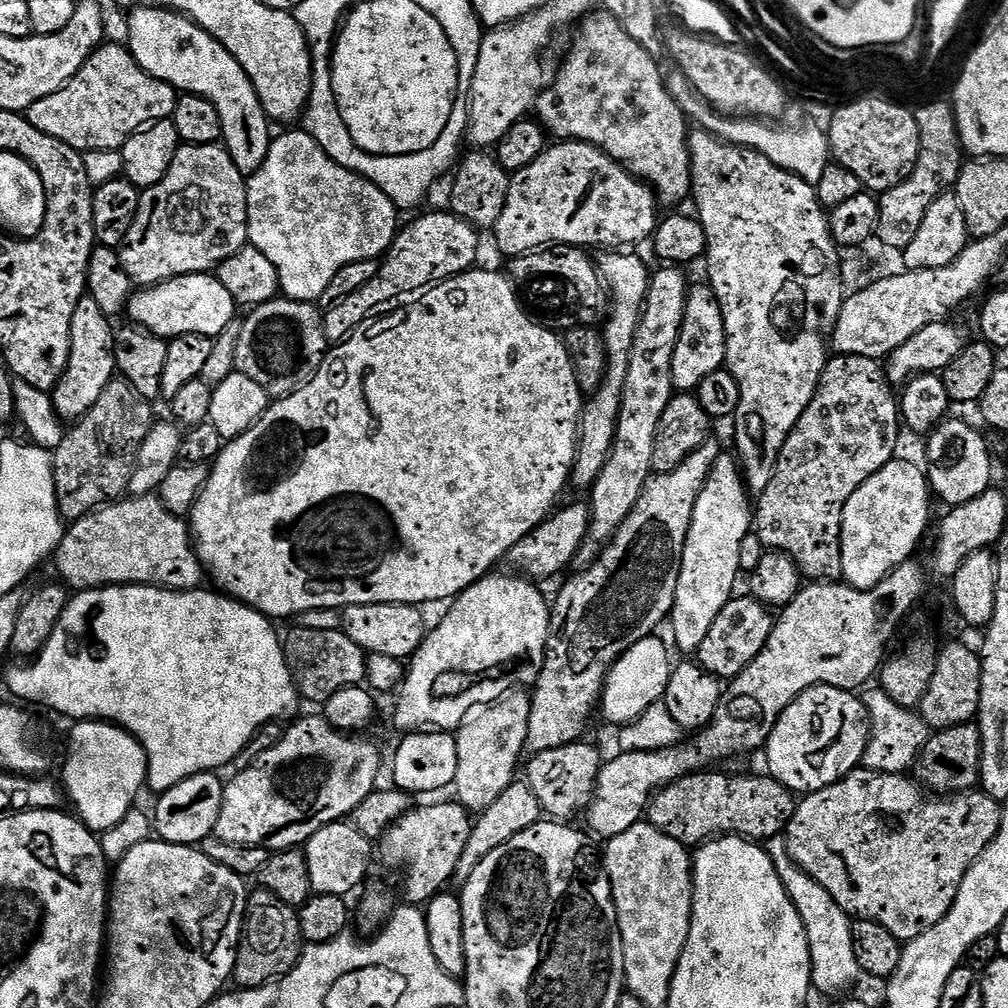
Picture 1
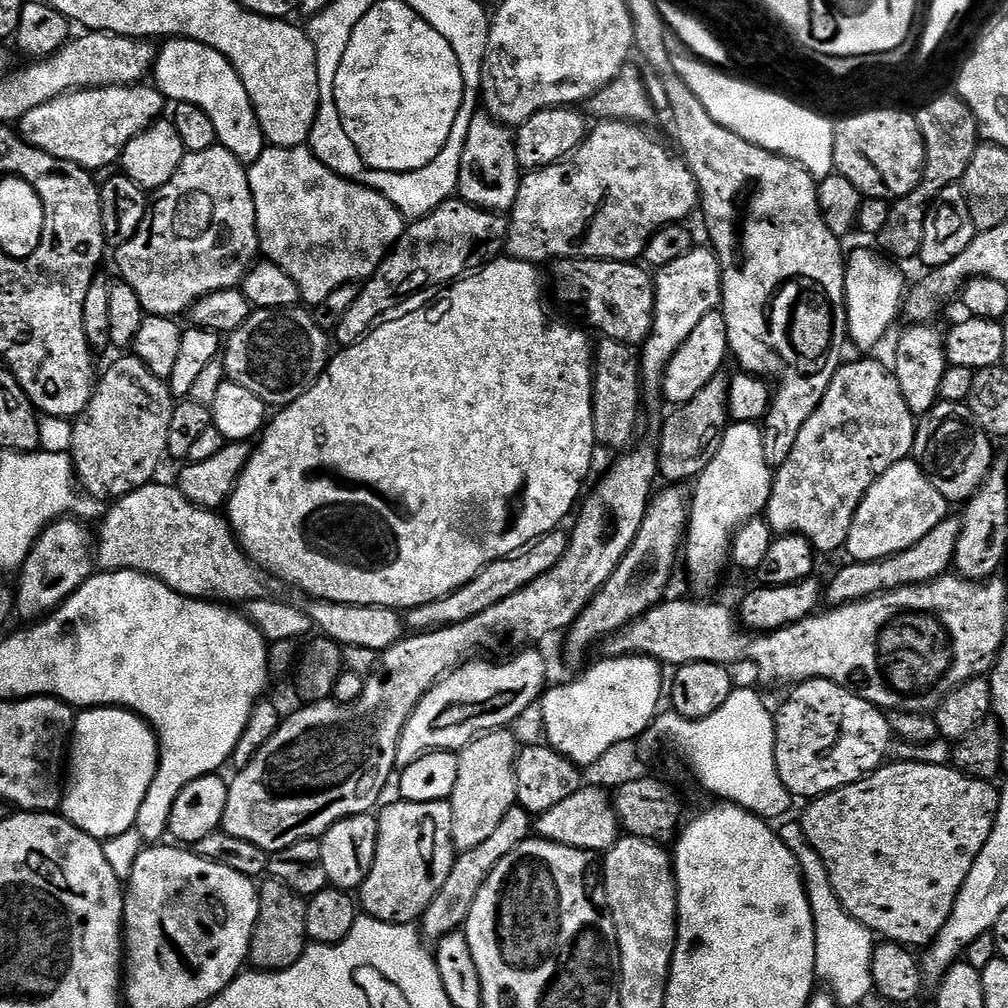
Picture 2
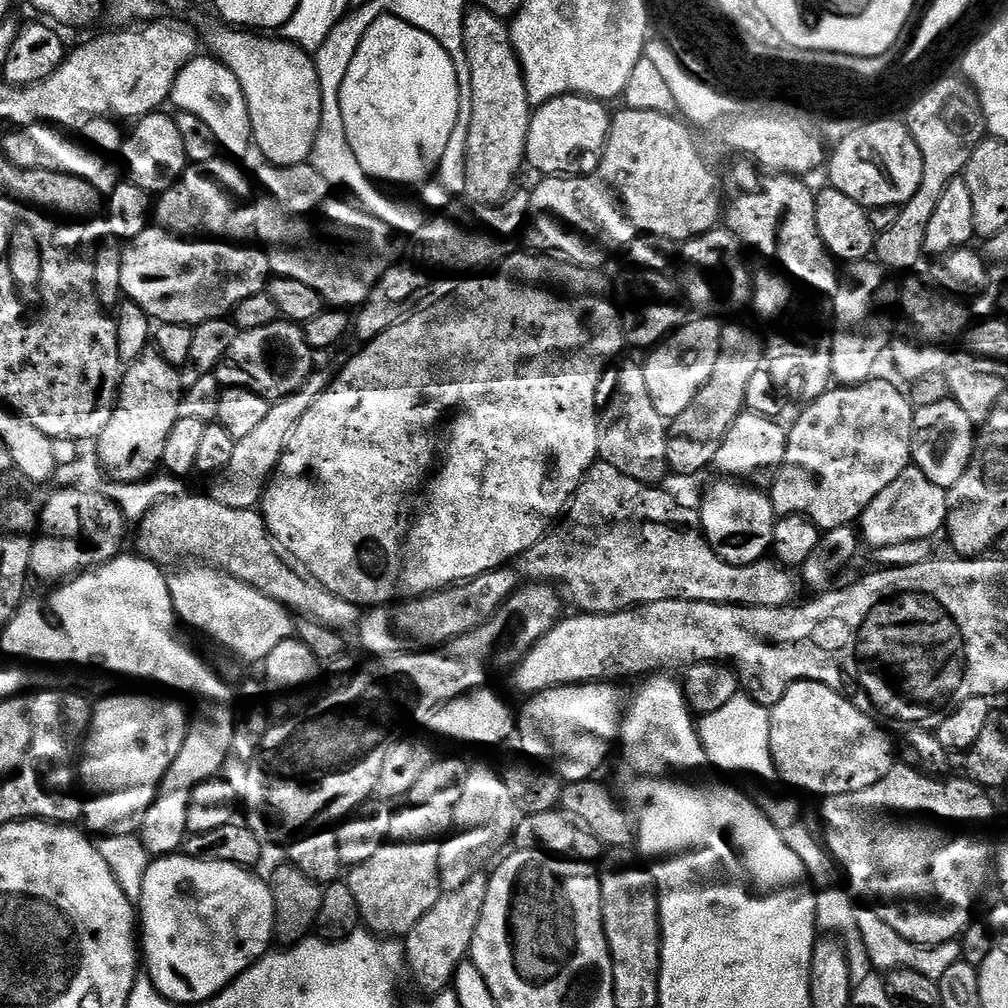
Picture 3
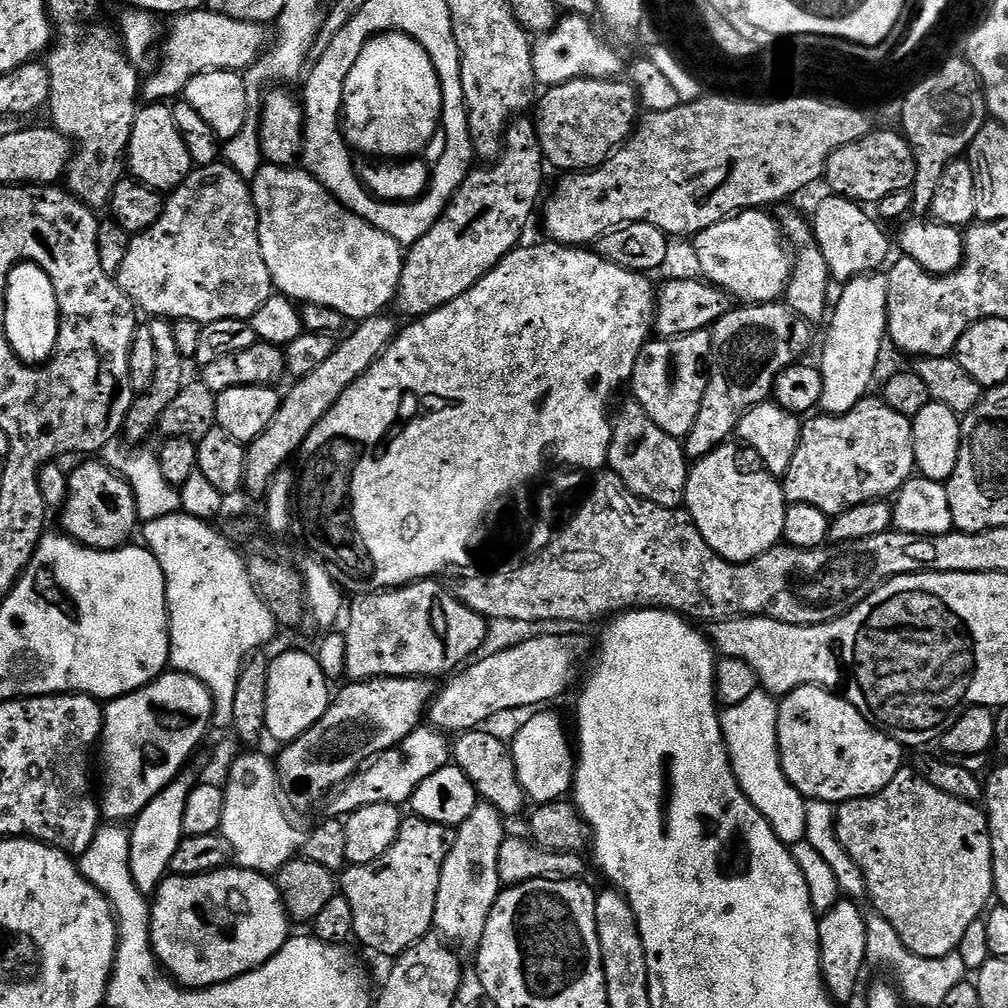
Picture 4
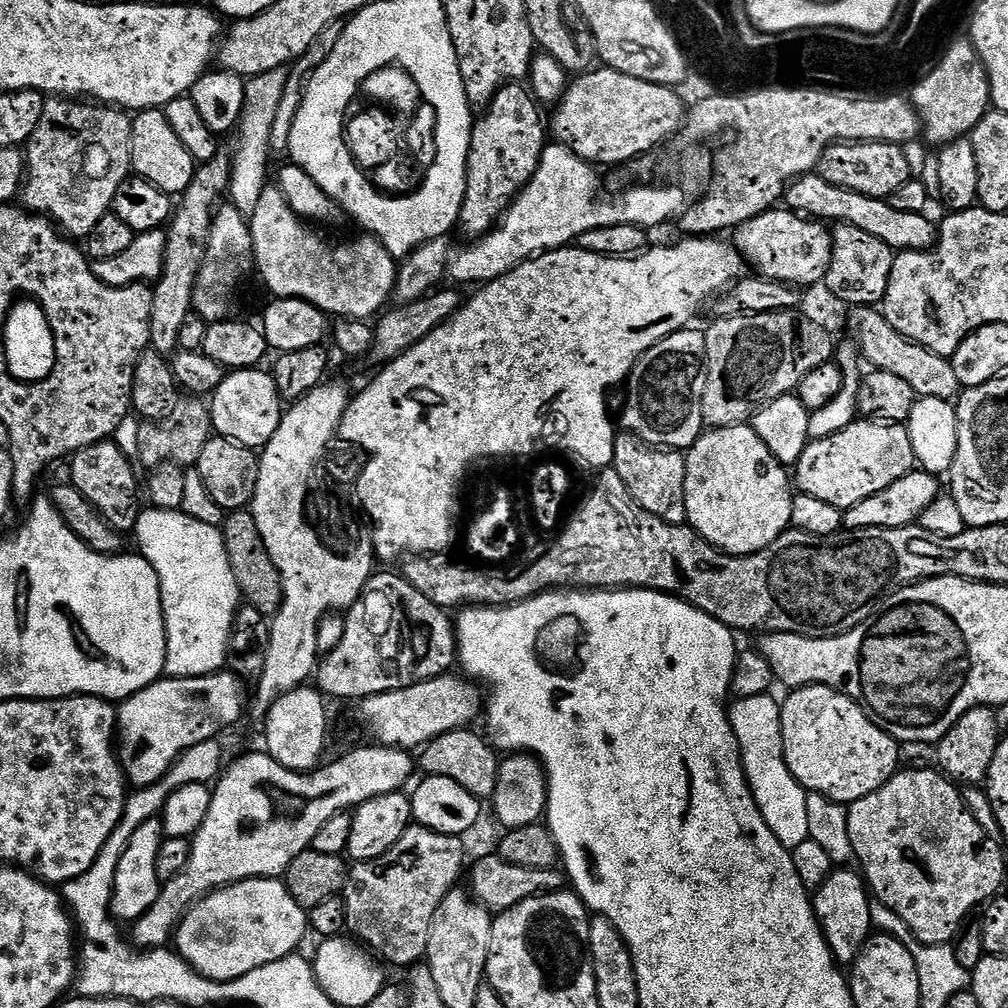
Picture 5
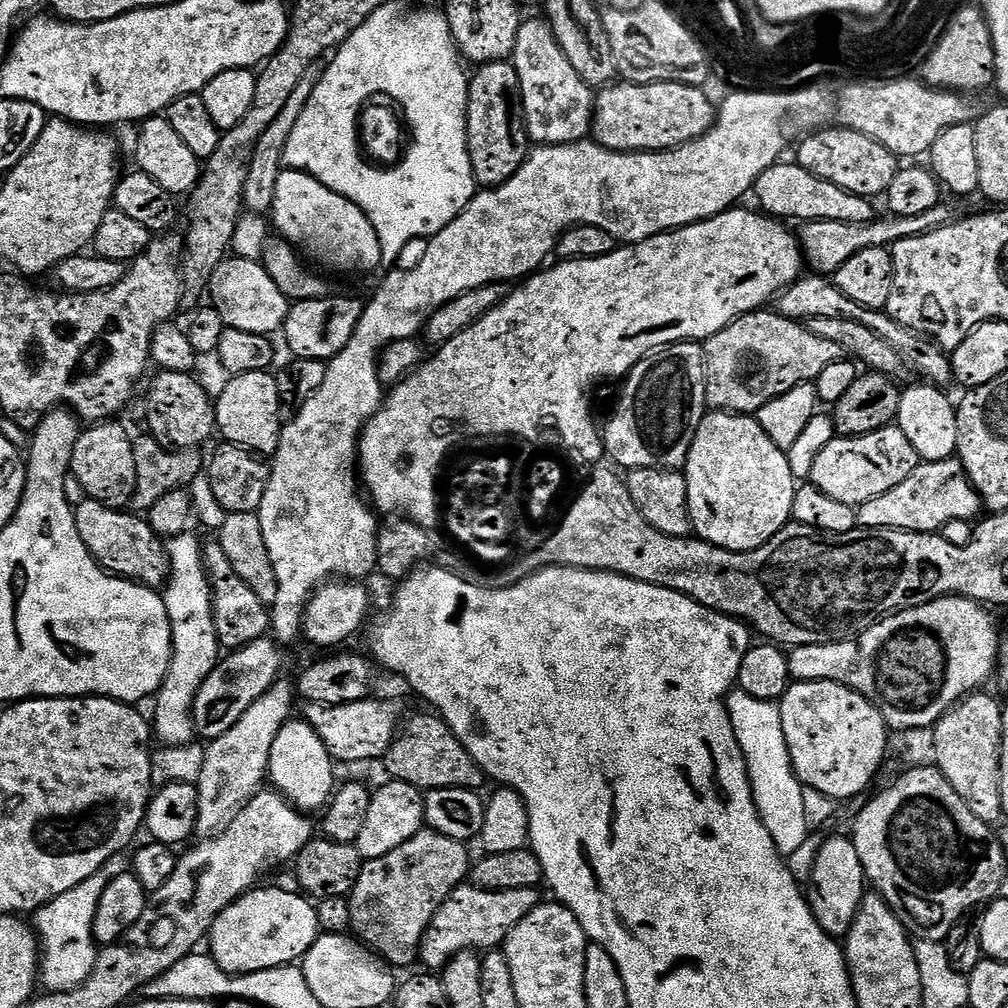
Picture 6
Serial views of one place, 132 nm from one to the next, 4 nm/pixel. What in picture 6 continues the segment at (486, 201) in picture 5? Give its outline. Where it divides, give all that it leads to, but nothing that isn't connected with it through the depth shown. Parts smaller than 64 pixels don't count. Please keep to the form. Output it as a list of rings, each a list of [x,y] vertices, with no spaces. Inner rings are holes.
[[[495,60],[479,65],[468,82],[468,153],[472,163],[472,173],[481,189],[502,186],[524,164],[530,151],[528,128],[524,125],[524,107],[520,101],[518,70],[508,60]]]

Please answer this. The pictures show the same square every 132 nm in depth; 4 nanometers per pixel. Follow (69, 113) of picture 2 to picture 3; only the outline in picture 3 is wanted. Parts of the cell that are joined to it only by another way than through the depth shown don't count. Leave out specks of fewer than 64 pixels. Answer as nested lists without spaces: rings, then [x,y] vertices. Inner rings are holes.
[[[92,118],[85,124],[88,125],[84,128],[84,140],[67,136],[63,127],[51,124],[28,124],[24,128],[5,131],[2,154],[19,168],[45,168],[67,176],[78,176],[89,182],[95,181],[95,176],[104,168],[100,155],[103,152],[121,151],[122,131],[116,125],[119,123],[112,118]]]

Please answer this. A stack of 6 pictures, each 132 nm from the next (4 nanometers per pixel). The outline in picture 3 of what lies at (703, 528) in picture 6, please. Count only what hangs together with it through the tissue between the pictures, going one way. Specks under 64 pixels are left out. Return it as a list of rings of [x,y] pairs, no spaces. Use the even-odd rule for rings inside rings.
[[[728,478],[717,481],[717,484],[709,486],[704,501],[698,504],[700,525],[704,528],[708,544],[731,564],[752,564],[755,560],[765,559],[772,547],[774,526],[778,519],[771,495],[744,482],[733,482]]]

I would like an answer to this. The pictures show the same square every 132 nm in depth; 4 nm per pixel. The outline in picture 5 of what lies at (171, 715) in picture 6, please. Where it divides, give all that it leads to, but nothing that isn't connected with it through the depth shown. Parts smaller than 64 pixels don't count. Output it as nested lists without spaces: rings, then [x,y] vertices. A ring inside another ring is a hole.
[[[151,506],[141,509],[138,522],[133,528],[133,535],[136,536],[138,542],[139,553],[144,555],[152,566],[155,573],[159,576],[160,595],[163,602],[163,620],[164,628],[167,630],[167,652],[166,662],[164,663],[165,675],[171,679],[178,677],[202,677],[209,676],[215,672],[221,671],[227,665],[229,634],[232,633],[233,622],[236,620],[236,613],[239,612],[242,597],[237,579],[234,578],[234,572],[230,570],[230,560],[226,557],[226,546],[223,531],[216,525],[212,526],[208,522],[204,522],[198,518],[194,518],[187,511],[164,511],[161,508],[153,508]]]

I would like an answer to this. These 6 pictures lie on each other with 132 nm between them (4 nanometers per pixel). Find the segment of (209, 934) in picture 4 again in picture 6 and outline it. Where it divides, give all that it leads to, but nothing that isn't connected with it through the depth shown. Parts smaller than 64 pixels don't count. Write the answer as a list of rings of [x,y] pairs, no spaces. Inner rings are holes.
[[[253,887],[243,896],[239,896],[233,904],[226,906],[226,910],[222,910],[222,914],[218,914],[216,921],[212,923],[210,955],[218,962],[222,971],[229,972],[232,976],[245,976],[251,972],[295,965],[303,961],[310,946],[317,936],[321,935],[315,903],[307,895],[296,890],[287,892],[284,888],[260,887]]]

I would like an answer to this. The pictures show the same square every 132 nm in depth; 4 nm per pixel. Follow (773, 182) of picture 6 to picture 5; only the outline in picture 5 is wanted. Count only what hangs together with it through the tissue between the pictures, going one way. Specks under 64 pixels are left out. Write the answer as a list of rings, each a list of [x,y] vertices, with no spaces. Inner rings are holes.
[[[819,174],[799,176],[792,181],[784,191],[783,203],[791,211],[813,220],[832,220],[831,222],[858,226],[862,230],[867,230],[873,238],[886,242],[886,246],[890,246],[896,252],[925,252],[936,245],[938,224],[935,219],[931,220],[931,215],[922,212],[902,214],[902,210],[894,210],[894,206],[890,206],[887,200],[875,200],[854,190],[830,186],[830,182],[826,182],[826,178]]]

